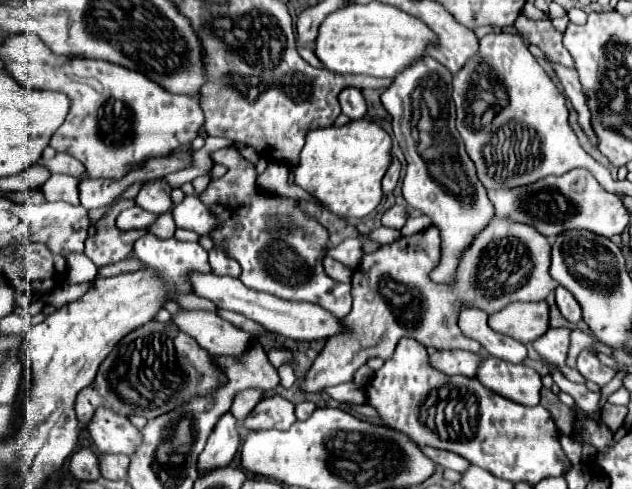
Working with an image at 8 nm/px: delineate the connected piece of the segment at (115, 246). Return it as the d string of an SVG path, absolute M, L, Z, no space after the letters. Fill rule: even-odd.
M117 199L109 205L109 211L105 213L105 217L101 217L95 227L97 233L93 237L89 237L85 241L85 255L97 265L111 265L111 263L119 263L123 259L129 257L133 243L147 231L129 231L129 233L121 233L115 225L117 217L121 211L133 207L135 201L133 199Z

